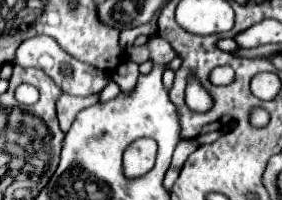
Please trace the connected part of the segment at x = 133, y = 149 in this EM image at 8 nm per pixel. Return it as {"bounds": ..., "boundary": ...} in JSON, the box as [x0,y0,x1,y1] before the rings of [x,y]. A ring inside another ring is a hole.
{"bounds":[123,139,157,179],"boundary":[[[151,139],[133,141],[123,155],[125,175],[129,179],[145,175],[155,165],[155,155],[157,155],[157,143],[155,141],[151,141]]]}

